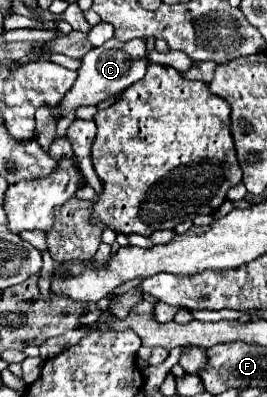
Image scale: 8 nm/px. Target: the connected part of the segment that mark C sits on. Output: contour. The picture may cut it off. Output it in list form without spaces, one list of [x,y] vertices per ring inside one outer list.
[[[110,38],[100,48],[92,48],[82,58],[82,68],[78,70],[76,84],[72,86],[72,90],[64,96],[64,100],[58,106],[60,114],[66,114],[78,106],[96,106],[108,96],[124,92],[128,86],[144,78],[146,68],[148,68],[148,58],[146,58],[146,44],[142,38],[136,38],[130,42],[120,42],[116,38]]]

